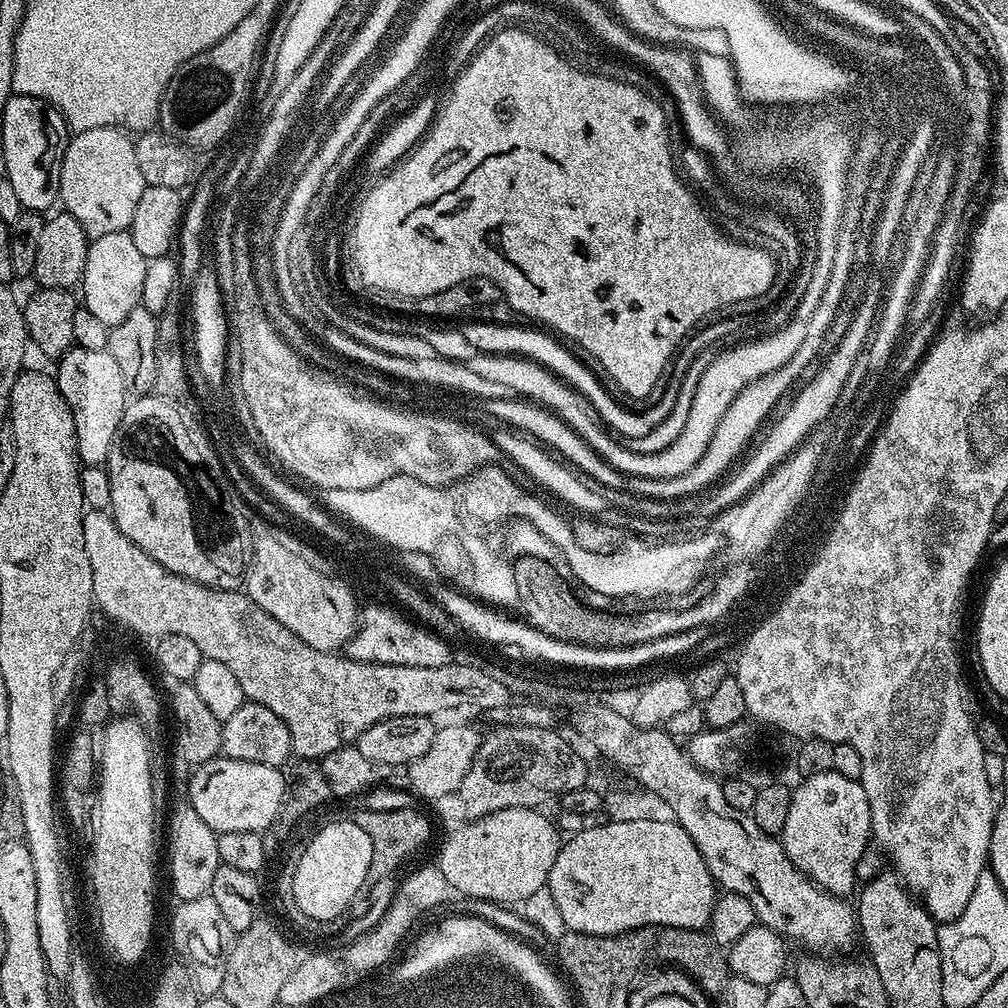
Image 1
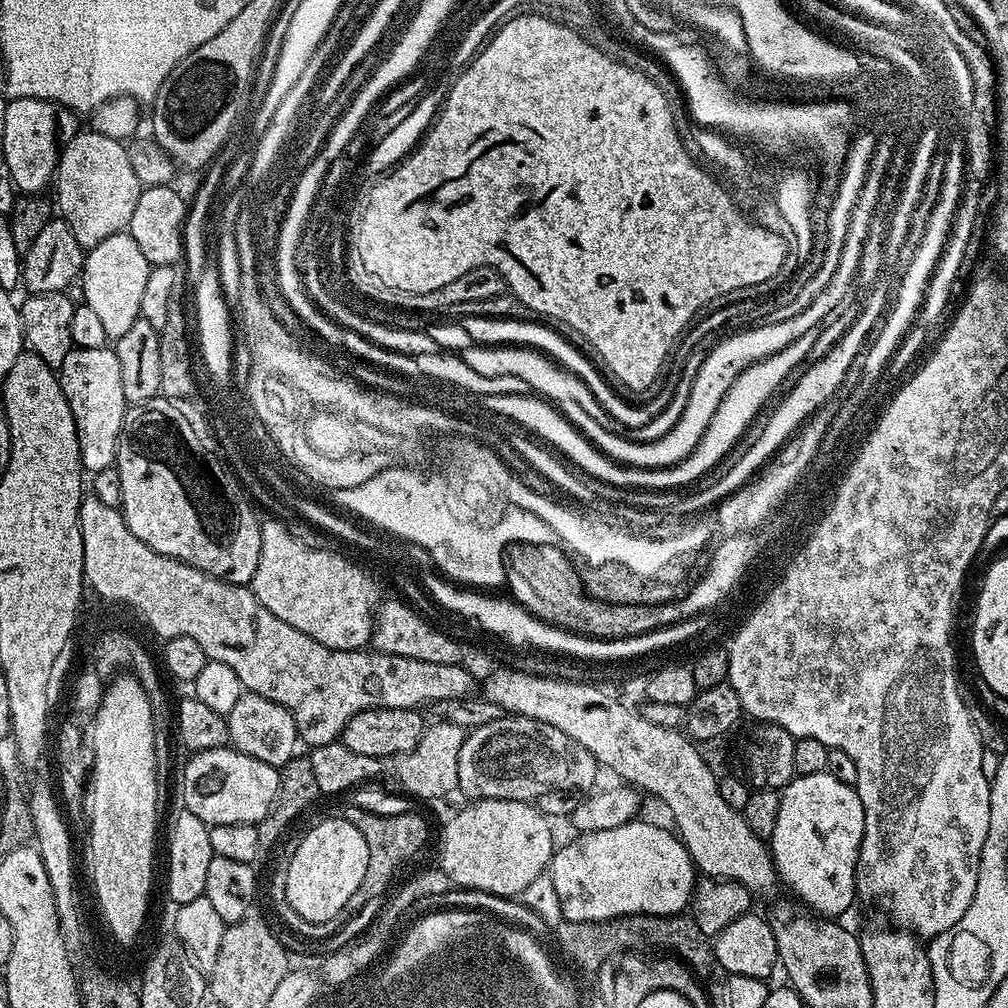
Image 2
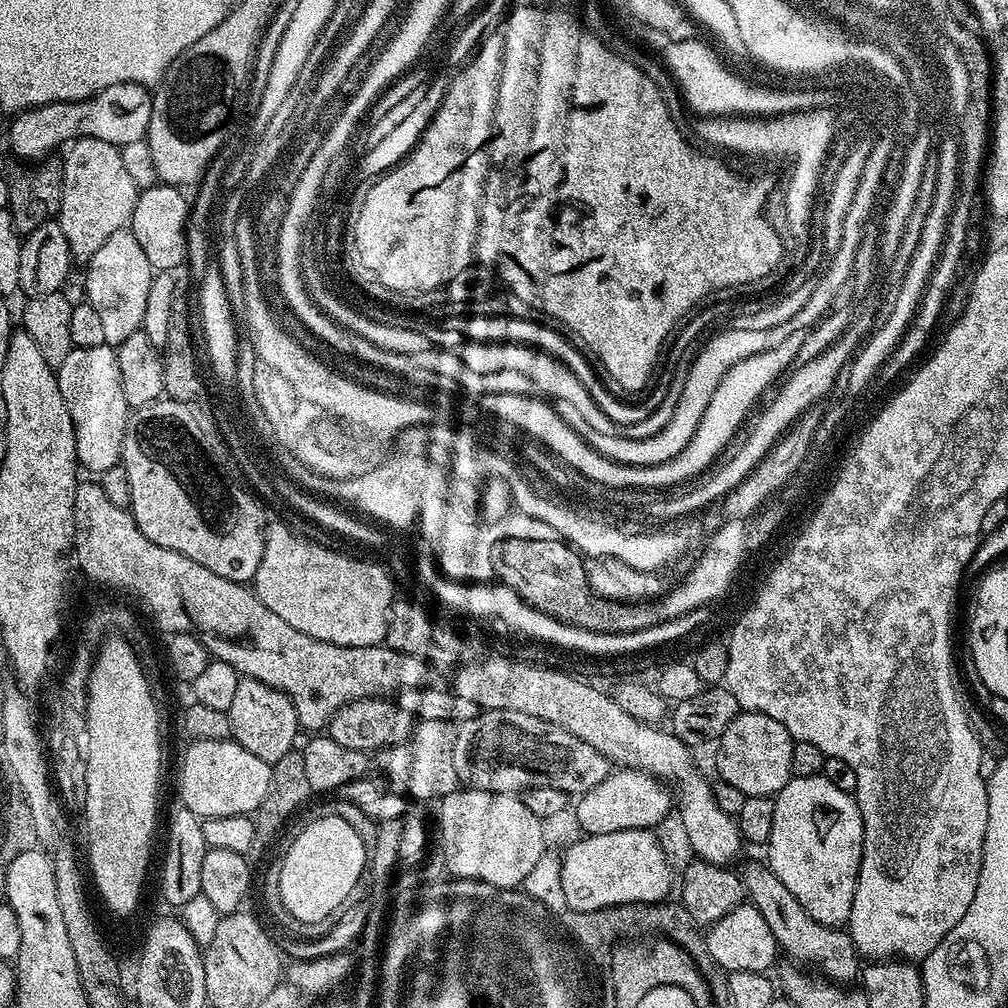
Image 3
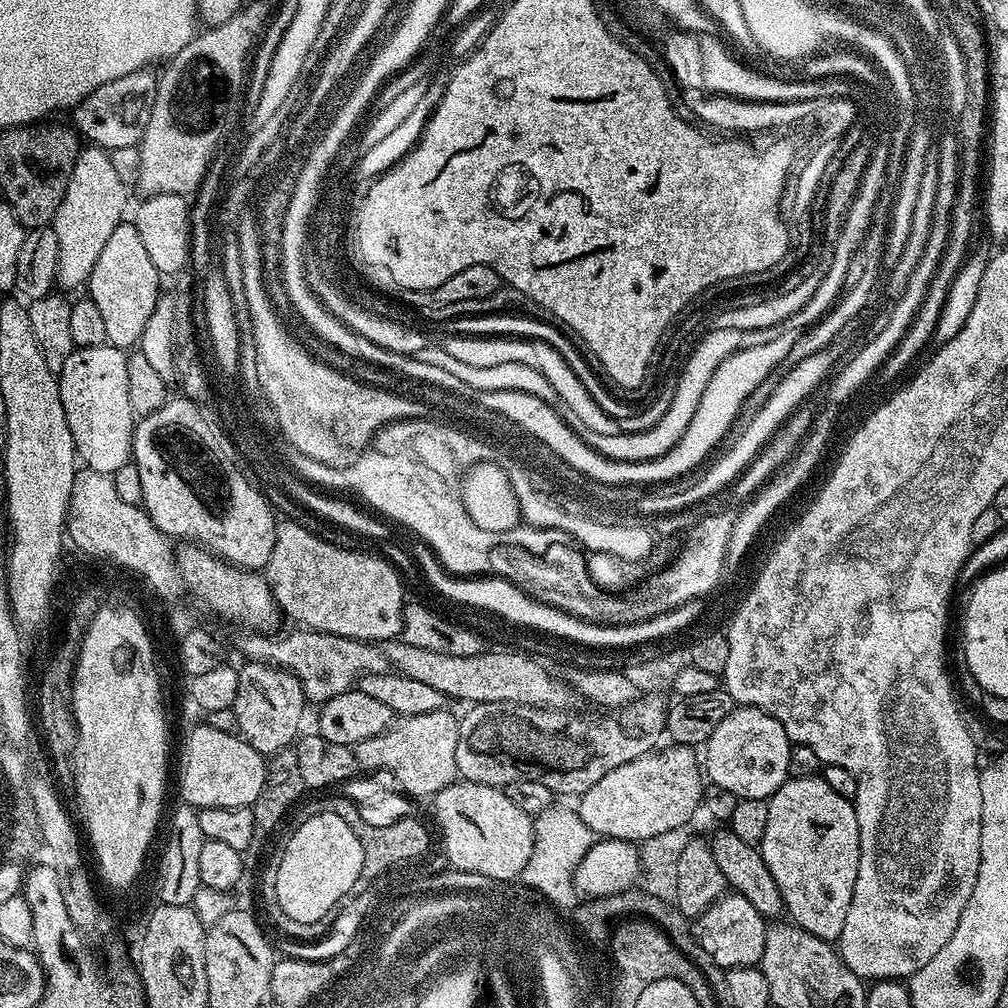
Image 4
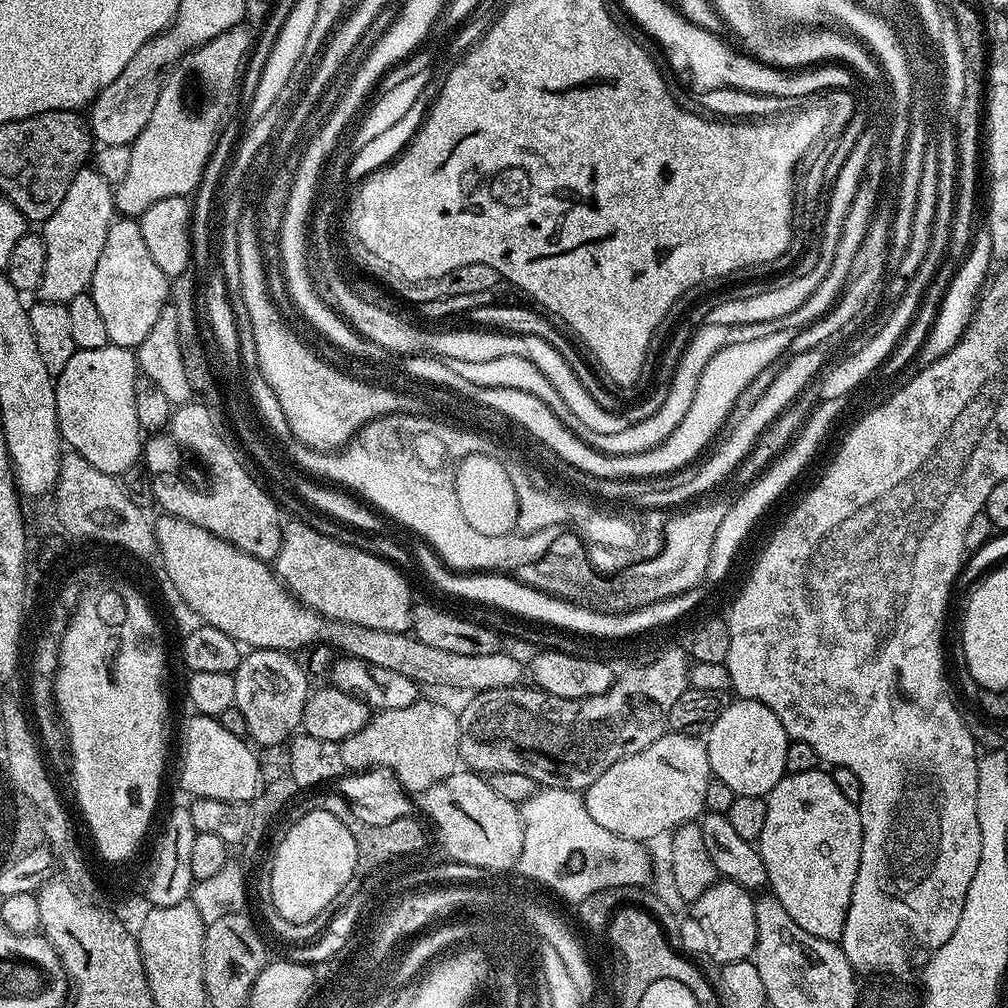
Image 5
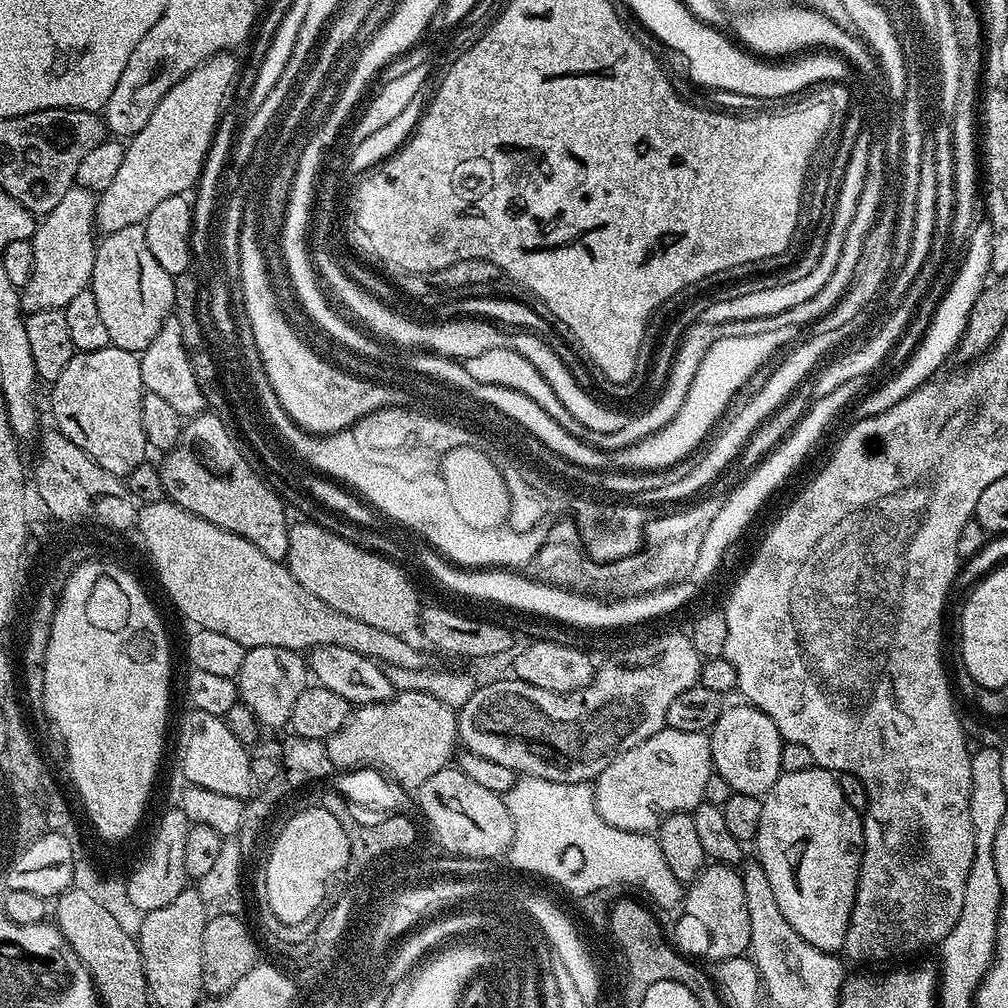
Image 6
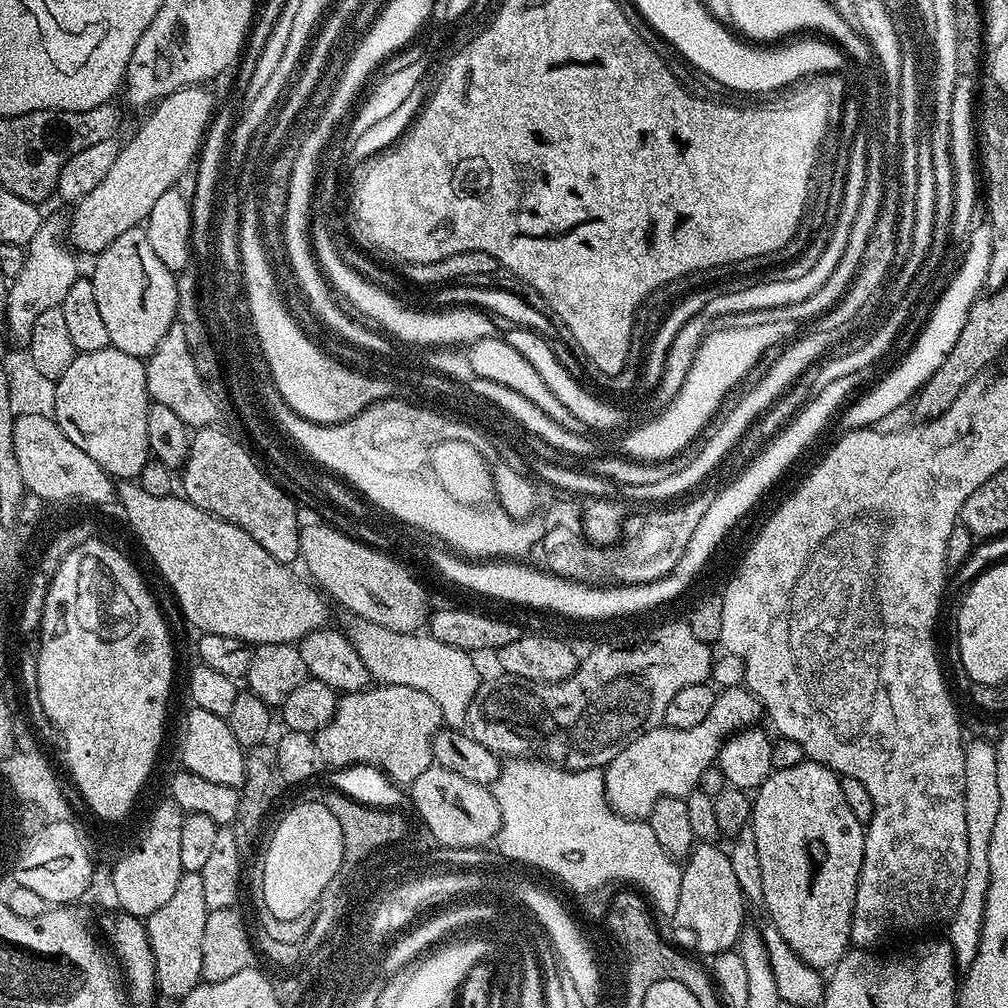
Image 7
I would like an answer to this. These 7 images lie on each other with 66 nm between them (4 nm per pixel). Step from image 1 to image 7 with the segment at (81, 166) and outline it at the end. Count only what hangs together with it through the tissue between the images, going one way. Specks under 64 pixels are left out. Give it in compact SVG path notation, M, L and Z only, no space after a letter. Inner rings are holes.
M65 217L41 219L38 234L34 234L32 241L26 245L22 274L11 277L3 323L20 346L27 345L38 314L42 314L42 310L59 308L62 298L66 298L66 290L70 290L70 286L74 286L74 282L81 279L80 264L76 261L77 253L66 243L65 232Z

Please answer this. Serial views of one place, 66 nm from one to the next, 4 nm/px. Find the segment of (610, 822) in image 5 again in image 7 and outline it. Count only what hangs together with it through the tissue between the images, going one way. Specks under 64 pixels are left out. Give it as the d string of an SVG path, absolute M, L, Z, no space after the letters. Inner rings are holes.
M747 687L726 688L717 695L713 709L710 710L702 726L690 726L690 730L674 730L661 726L634 738L618 758L603 769L604 793L608 805L619 814L629 818L647 818L652 807L664 796L688 797L697 791L702 770L717 763L720 748L733 733L748 729L762 716L762 707Z

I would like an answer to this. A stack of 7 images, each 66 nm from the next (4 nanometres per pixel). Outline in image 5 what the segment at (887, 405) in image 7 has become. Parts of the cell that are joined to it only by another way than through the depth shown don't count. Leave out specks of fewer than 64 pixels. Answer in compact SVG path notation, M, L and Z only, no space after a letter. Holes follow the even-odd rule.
M986 228L977 229L973 233L971 244L963 257L964 262L960 266L957 265L954 271L954 276L941 300L926 341L919 350L918 360L921 365L932 364L938 358L945 356L950 349L957 345L959 340L963 339L964 332L972 323L981 292L989 279L990 266L993 267L994 264L992 256L990 232Z

